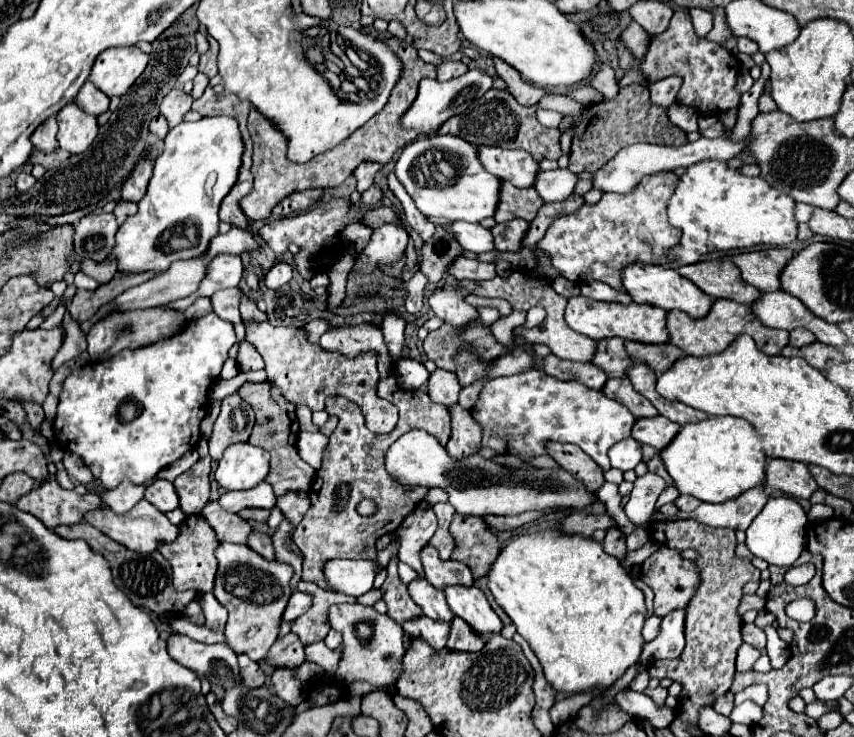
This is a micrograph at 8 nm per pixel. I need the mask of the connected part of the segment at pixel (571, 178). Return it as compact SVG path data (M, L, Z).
M569 169L539 171L537 181L535 181L535 189L543 197L545 203L563 201L573 193L577 181L579 181L579 177L575 173L571 173Z

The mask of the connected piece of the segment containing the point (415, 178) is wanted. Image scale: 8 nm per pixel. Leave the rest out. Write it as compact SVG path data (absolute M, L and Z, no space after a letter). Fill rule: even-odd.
M425 135L409 143L395 165L395 175L429 219L481 221L495 215L501 179L479 163L477 147L455 135Z

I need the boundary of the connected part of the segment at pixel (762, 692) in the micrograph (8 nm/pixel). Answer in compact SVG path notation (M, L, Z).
M749 685L749 687L745 687L743 691L739 691L737 695L735 695L735 705L739 705L739 703L743 703L743 701L753 701L753 703L757 703L759 707L763 707L765 705L765 701L767 701L767 685Z

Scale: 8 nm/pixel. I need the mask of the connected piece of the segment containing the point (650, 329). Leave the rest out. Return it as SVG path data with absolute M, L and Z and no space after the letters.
M571 297L565 309L565 321L573 331L587 335L593 341L621 337L629 341L659 345L659 343L667 343L671 337L667 331L667 313L653 305L639 305L639 303L621 305L621 303L601 303L587 297Z

